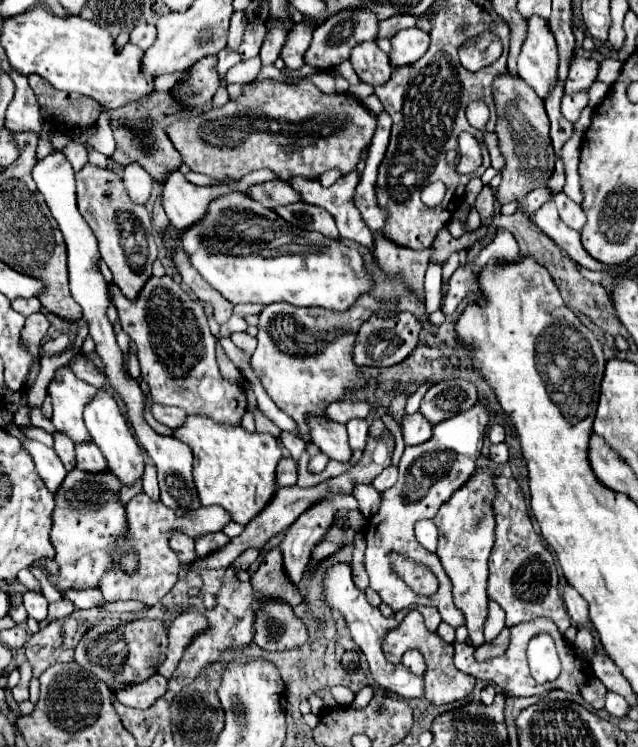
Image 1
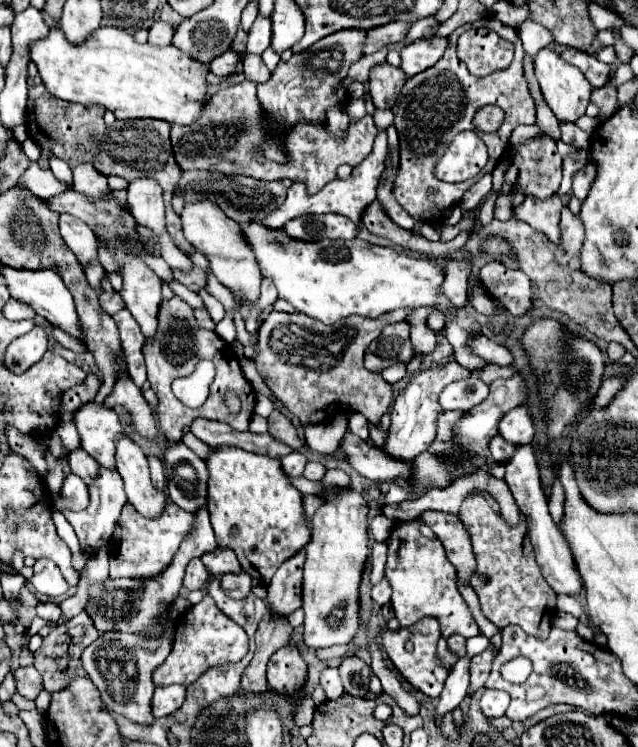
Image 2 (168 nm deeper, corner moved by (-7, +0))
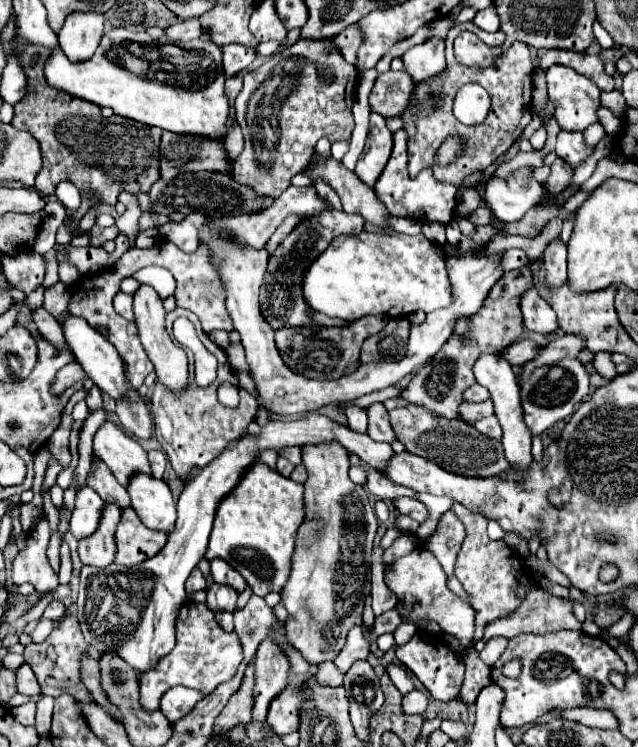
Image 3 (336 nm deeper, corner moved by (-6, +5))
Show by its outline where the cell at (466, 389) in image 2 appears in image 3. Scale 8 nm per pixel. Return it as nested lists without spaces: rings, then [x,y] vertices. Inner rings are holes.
[[[477,383],[477,385],[469,387],[469,389],[465,391],[465,395],[463,395],[463,397],[465,397],[465,401],[479,403],[479,401],[485,401],[485,399],[489,399],[489,391]]]

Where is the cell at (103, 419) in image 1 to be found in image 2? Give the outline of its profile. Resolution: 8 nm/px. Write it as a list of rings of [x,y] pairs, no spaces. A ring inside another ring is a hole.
[[[128,434],[116,438],[116,470],[124,480],[128,502],[148,518],[158,516],[168,498],[150,484],[148,458]]]

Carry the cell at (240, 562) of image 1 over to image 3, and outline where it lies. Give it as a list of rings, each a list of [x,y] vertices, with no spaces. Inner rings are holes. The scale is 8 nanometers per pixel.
[[[211,585],[211,595],[215,599],[207,601],[207,607],[217,613],[217,611],[233,611],[235,609],[235,601],[237,601],[237,591],[227,587],[227,585]]]

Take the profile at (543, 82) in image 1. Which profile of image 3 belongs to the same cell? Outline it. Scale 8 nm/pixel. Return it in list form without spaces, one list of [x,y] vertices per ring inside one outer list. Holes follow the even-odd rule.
[[[553,65],[547,71],[547,91],[549,91],[549,99],[555,101],[555,119],[559,123],[561,129],[565,131],[585,131],[589,125],[597,123],[597,109],[601,107],[599,103],[599,87],[593,85],[587,77],[579,75],[577,71],[565,67],[565,65]]]

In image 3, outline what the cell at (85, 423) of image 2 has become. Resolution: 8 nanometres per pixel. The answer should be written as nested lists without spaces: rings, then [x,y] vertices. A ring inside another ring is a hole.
[[[109,421],[99,427],[93,439],[93,453],[113,471],[123,487],[127,487],[129,479],[137,473],[151,475],[147,451]]]

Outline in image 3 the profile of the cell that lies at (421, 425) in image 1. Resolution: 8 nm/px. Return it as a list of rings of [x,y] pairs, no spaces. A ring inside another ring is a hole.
[[[491,399],[481,401],[481,403],[463,403],[461,405],[461,417],[467,423],[475,423],[477,419],[483,419],[489,415],[493,415],[493,401]]]

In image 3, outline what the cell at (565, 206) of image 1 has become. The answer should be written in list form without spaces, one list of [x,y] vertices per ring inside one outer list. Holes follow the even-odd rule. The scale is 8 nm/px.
[[[555,239],[547,245],[543,253],[543,265],[545,265],[545,287],[549,291],[555,291],[557,287],[565,285],[567,281],[567,247]]]

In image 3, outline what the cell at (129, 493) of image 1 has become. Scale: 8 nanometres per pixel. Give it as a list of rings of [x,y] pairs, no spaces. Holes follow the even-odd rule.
[[[41,618],[35,630],[30,634],[33,643],[41,643],[53,630],[53,620]]]

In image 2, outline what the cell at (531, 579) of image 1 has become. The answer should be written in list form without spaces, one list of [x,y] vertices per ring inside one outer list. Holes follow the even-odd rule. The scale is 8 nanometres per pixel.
[[[472,494],[462,502],[460,520],[472,536],[474,554],[478,560],[478,574],[472,578],[472,588],[480,598],[484,616],[498,628],[516,624],[526,634],[534,634],[544,640],[552,628],[558,594],[550,588],[550,584],[546,584],[542,568],[538,568],[534,558],[534,546],[528,538],[528,516],[520,512],[520,522],[516,526],[508,526],[502,514],[494,512],[482,494]]]

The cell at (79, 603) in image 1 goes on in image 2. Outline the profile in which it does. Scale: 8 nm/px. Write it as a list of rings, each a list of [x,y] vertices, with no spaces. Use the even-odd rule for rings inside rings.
[[[38,560],[34,564],[34,576],[30,580],[34,584],[34,588],[42,594],[48,594],[48,596],[62,596],[70,590],[70,586],[66,586],[64,582],[64,576],[60,572],[60,568],[50,562],[50,560]]]

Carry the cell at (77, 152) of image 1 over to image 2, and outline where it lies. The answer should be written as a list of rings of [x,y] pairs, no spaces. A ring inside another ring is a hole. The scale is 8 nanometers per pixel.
[[[90,162],[74,166],[72,174],[74,174],[72,188],[78,190],[78,192],[84,192],[92,200],[98,198],[100,194],[106,194],[106,190],[110,190],[108,182],[106,182],[106,176],[100,174]]]

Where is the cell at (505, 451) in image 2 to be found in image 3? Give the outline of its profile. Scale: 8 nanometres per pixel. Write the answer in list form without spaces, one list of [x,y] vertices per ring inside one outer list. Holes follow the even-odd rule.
[[[495,415],[485,417],[485,419],[479,419],[477,423],[473,423],[473,427],[475,427],[479,433],[487,435],[487,437],[501,439],[501,427],[499,427],[499,421],[497,421],[497,417],[495,417]]]

